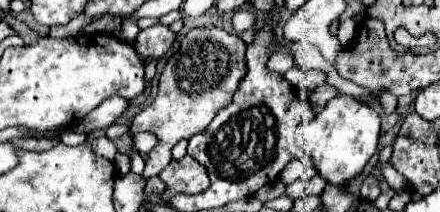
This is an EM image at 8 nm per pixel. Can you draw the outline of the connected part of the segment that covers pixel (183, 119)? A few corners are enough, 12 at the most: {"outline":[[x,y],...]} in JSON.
{"outline":[[197,28],[169,58],[131,132],[159,144],[143,178],[201,134],[247,74],[247,44]]}

